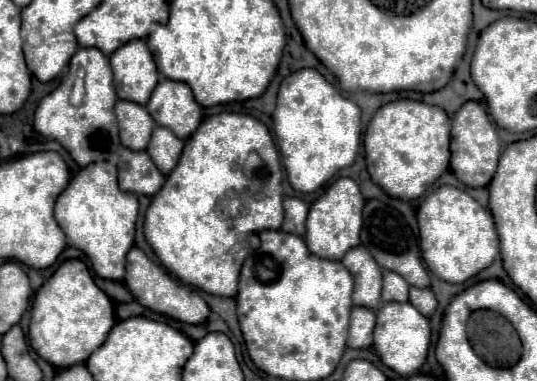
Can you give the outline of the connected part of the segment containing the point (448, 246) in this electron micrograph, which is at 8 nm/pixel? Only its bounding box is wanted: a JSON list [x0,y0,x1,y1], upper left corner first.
[417,186,499,284]

